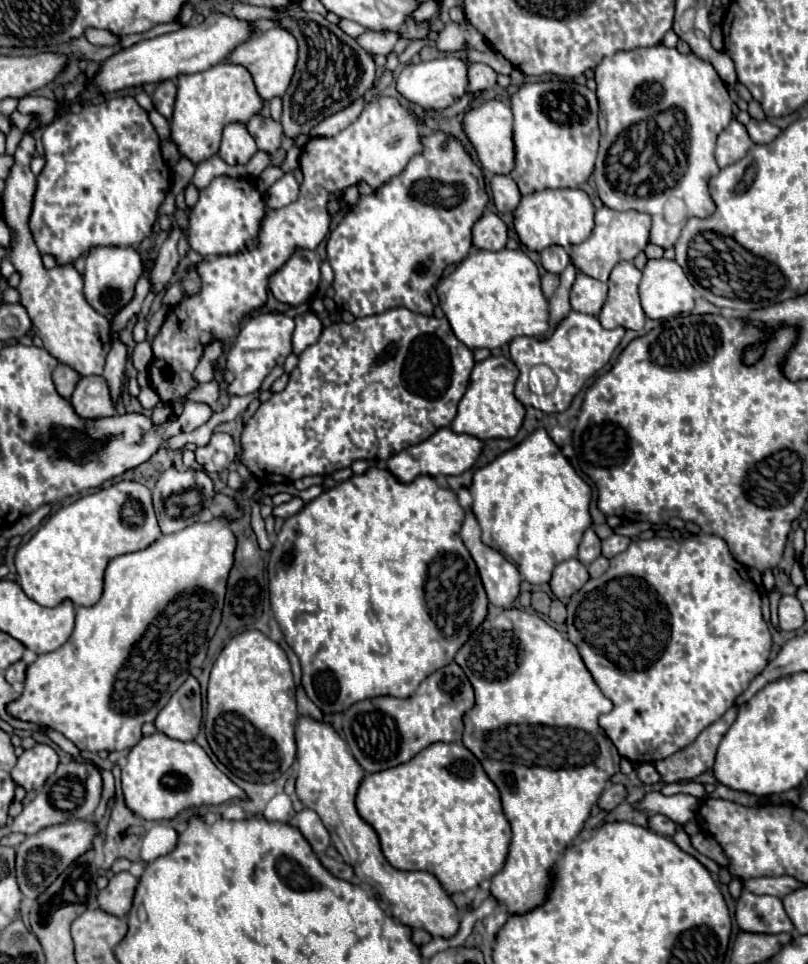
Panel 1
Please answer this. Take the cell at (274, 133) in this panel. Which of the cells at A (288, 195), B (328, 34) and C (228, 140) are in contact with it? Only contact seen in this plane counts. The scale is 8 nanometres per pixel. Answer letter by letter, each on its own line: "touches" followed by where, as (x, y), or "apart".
A: apart
B: touches (282, 129)
C: touches (251, 136)

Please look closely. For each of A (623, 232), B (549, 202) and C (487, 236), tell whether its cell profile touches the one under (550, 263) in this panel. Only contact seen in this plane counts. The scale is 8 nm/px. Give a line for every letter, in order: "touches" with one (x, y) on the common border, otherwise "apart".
A: touches (568, 256)
B: touches (552, 245)
C: apart

